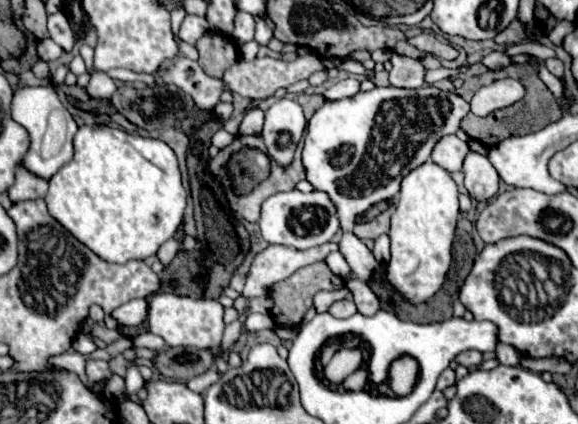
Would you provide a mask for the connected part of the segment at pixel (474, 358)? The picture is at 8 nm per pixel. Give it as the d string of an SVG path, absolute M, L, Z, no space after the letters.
M463 351L463 353L459 353L457 357L455 357L455 361L459 363L459 365L465 365L467 369L475 369L475 367L479 367L481 365L481 353L479 351Z

